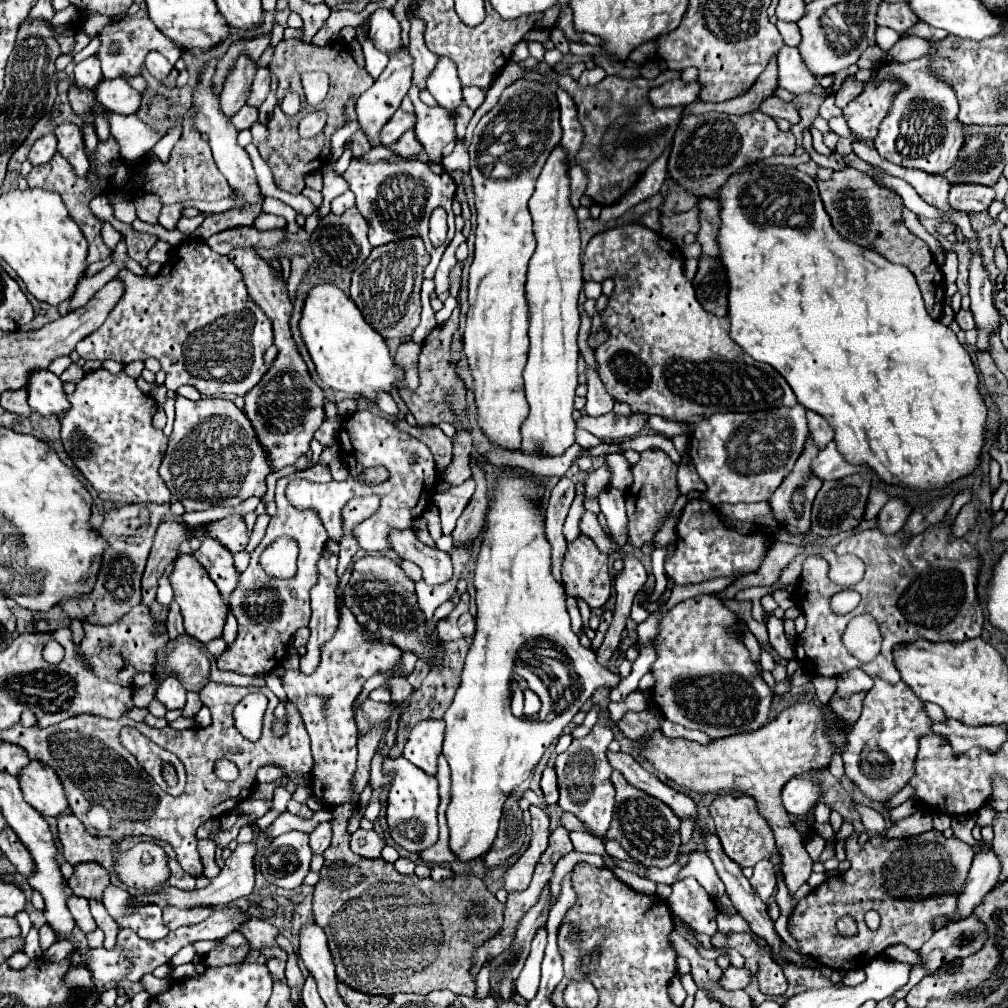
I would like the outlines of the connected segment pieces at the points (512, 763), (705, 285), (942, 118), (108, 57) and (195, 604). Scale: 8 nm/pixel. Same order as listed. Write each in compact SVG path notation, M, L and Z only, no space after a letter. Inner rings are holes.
M501 472L495 480L495 490L493 490L493 500L489 504L489 510L485 514L485 532L481 538L481 548L475 558L475 592L477 592L477 632L473 638L473 644L467 652L465 658L465 668L461 676L461 686L455 692L455 700L445 712L445 724L447 724L447 734L443 742L443 756L451 768L451 804L447 808L447 824L449 824L449 848L461 862L477 860L487 854L491 848L497 828L499 828L499 818L501 818L501 808L507 798L507 794L521 784L525 778L529 778L531 770L537 766L541 760L543 752L547 746L561 736L563 728L571 722L571 718L581 710L581 706L591 698L595 688L607 684L607 686L617 686L619 676L597 664L595 652L589 648L583 648L579 642L579 636L571 628L571 620L567 614L565 606L565 588L563 582L557 580L551 574L551 544L545 538L545 518L541 514L539 502L543 498L545 484L539 480L529 480L523 478L517 472ZM529 638L547 638L555 642L559 648L563 648L563 654L567 656L569 666L577 674L579 688L571 690L573 692L573 702L569 708L559 714L551 722L529 722L526 719L515 718L511 714L511 678L513 678L513 666L517 652L527 644Z
M711 256L699 258L699 270L693 278L693 286L697 292L697 300L705 306L707 312L711 312L713 316L727 314L729 280L719 258Z
M921 56L919 60L911 60L905 64L881 64L881 76L895 74L907 82L907 88L895 96L895 106L887 120L879 126L879 134L875 138L877 152L903 168L917 168L929 174L943 174L951 164L955 164L959 156L959 148L963 146L963 126L957 120L959 104L953 88L935 80L929 72L929 56Z
M139 10L137 14L133 16L125 16L121 22L117 24L109 24L105 26L99 36L101 40L101 46L97 50L97 58L101 60L101 68L103 68L103 78L107 80L113 80L113 78L123 78L123 76L141 76L143 72L143 62L145 62L145 56L147 52L151 50L157 50L161 52L171 64L175 64L181 56L181 52L175 48L175 44L171 40L167 40L167 36L163 36L155 24L149 20L149 14L147 10ZM111 44L119 44L119 54L111 54L109 52L109 46Z
M179 556L175 560L175 570L171 572L171 586L175 592L175 602L179 604L185 618L185 632L201 644L221 638L227 620L227 604L221 600L221 594L215 588L213 580L207 576L207 570L203 570L203 566L195 558Z

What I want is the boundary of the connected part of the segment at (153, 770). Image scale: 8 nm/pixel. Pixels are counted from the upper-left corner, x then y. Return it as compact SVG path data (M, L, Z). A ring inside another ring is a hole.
M124 727L120 732L120 740L123 746L128 749L137 762L149 772L149 776L159 784L162 790L172 796L179 796L185 789L185 768L179 762L177 764L177 756L173 756L171 752L159 748L157 744L153 744L149 738L145 738L137 729ZM171 764L177 772L177 784L171 788L165 778L163 778L163 766Z

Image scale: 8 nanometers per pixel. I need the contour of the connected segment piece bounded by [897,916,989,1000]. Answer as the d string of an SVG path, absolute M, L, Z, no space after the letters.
M971 916L959 924L947 924L939 932L935 932L921 948L921 958L925 960L925 966L913 966L911 980L899 990L897 1000L905 998L913 986L919 984L919 980L929 972L943 966L943 962L953 962L959 958L973 956L983 948L987 942L987 928L977 918Z

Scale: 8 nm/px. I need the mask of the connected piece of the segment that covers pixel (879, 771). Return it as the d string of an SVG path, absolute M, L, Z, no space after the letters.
M875 676L873 688L863 704L863 714L847 734L849 744L843 752L845 774L861 788L863 794L885 804L913 778L919 740L931 734L931 726L933 720L927 716L923 700L917 698L905 682L889 684Z

